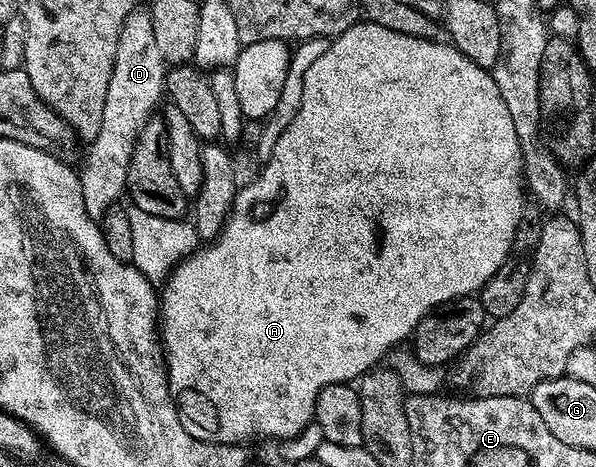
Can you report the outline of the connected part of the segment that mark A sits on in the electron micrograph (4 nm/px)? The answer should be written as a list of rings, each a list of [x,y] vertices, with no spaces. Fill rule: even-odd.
[[[359,21],[352,24],[344,33],[334,36],[330,48],[308,68],[308,73],[304,73],[300,109],[296,109],[296,117],[292,117],[288,129],[280,133],[280,141],[276,141],[272,153],[265,156],[263,163],[266,164],[263,165],[262,172],[247,187],[246,184],[239,186],[238,196],[234,199],[230,216],[227,217],[218,238],[199,246],[193,255],[182,260],[164,280],[164,286],[160,291],[160,342],[166,364],[166,381],[170,385],[172,396],[183,395],[186,398],[183,403],[182,401],[180,403],[182,425],[192,438],[199,439],[201,443],[242,445],[247,442],[245,439],[254,439],[257,435],[263,435],[266,439],[290,439],[293,435],[300,434],[306,426],[311,426],[316,397],[320,389],[337,383],[361,380],[367,371],[381,364],[378,362],[389,353],[390,347],[404,342],[405,339],[407,342],[413,336],[416,325],[425,315],[437,312],[439,308],[451,303],[453,299],[464,299],[481,292],[484,284],[501,272],[498,270],[505,265],[506,258],[510,255],[510,246],[514,243],[514,234],[517,233],[518,226],[522,223],[522,191],[524,195],[522,146],[516,137],[516,125],[512,125],[512,117],[508,117],[508,105],[504,105],[500,97],[500,89],[496,85],[493,74],[487,68],[476,65],[468,57],[461,55],[449,42],[408,37],[404,33],[392,33],[392,29],[384,29],[384,25]]]

